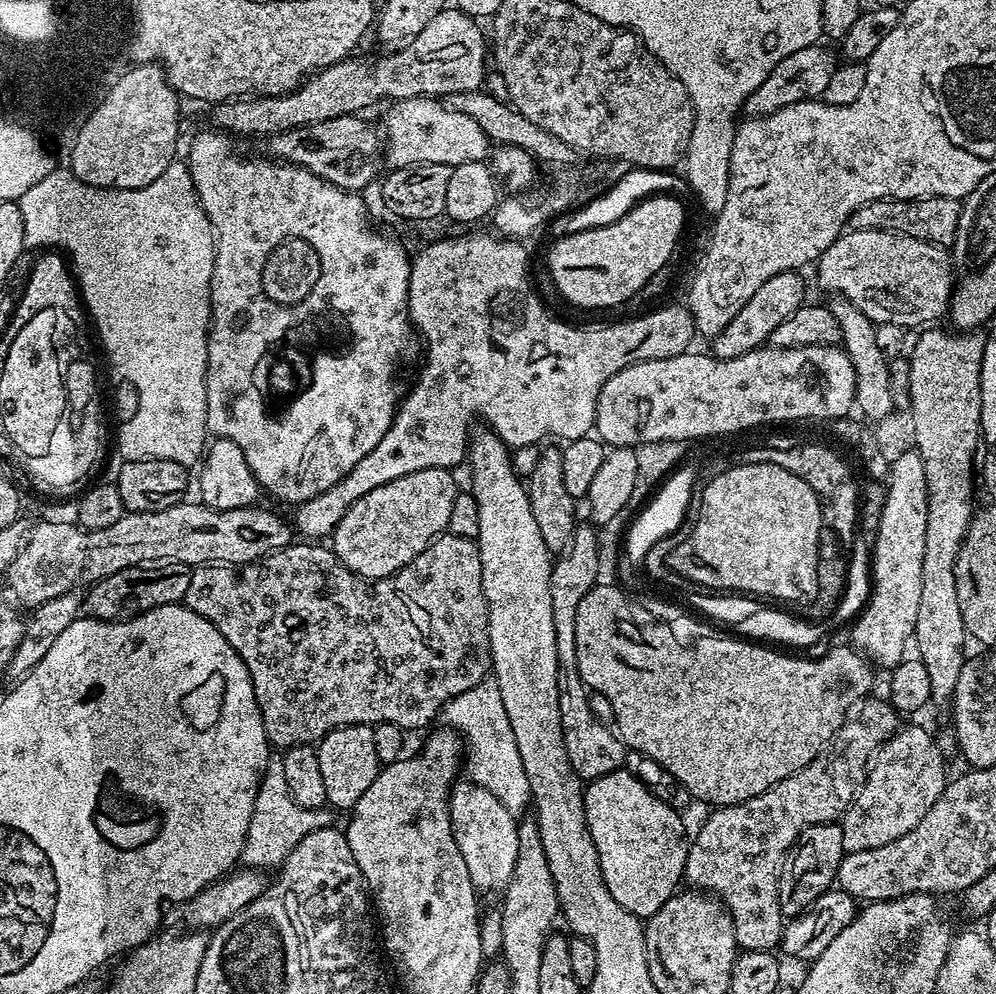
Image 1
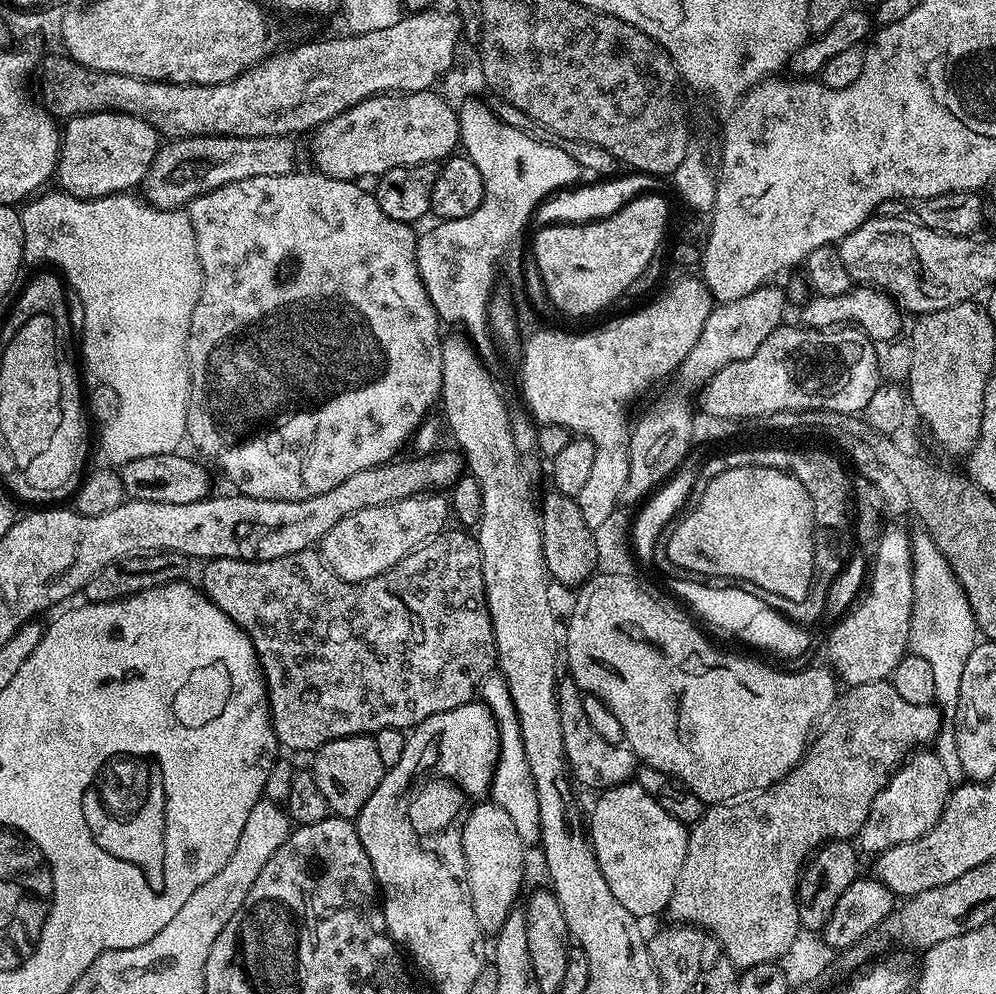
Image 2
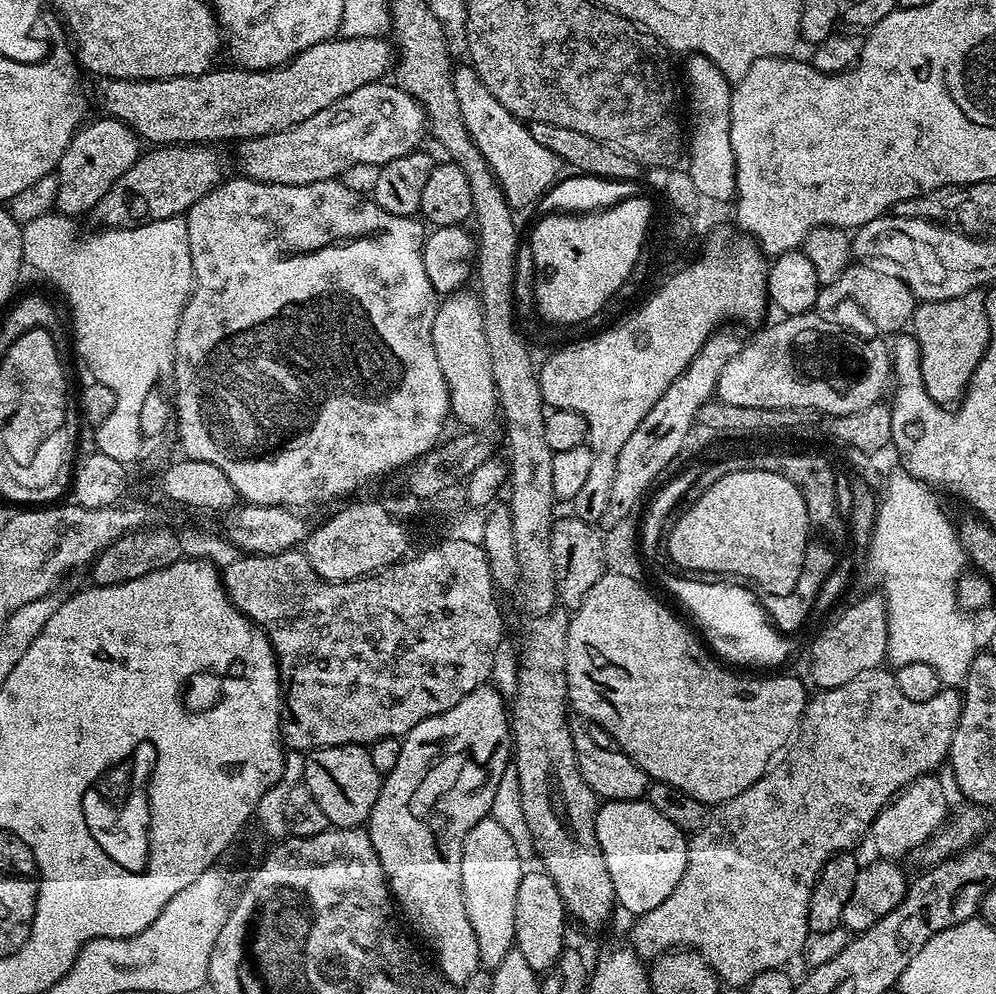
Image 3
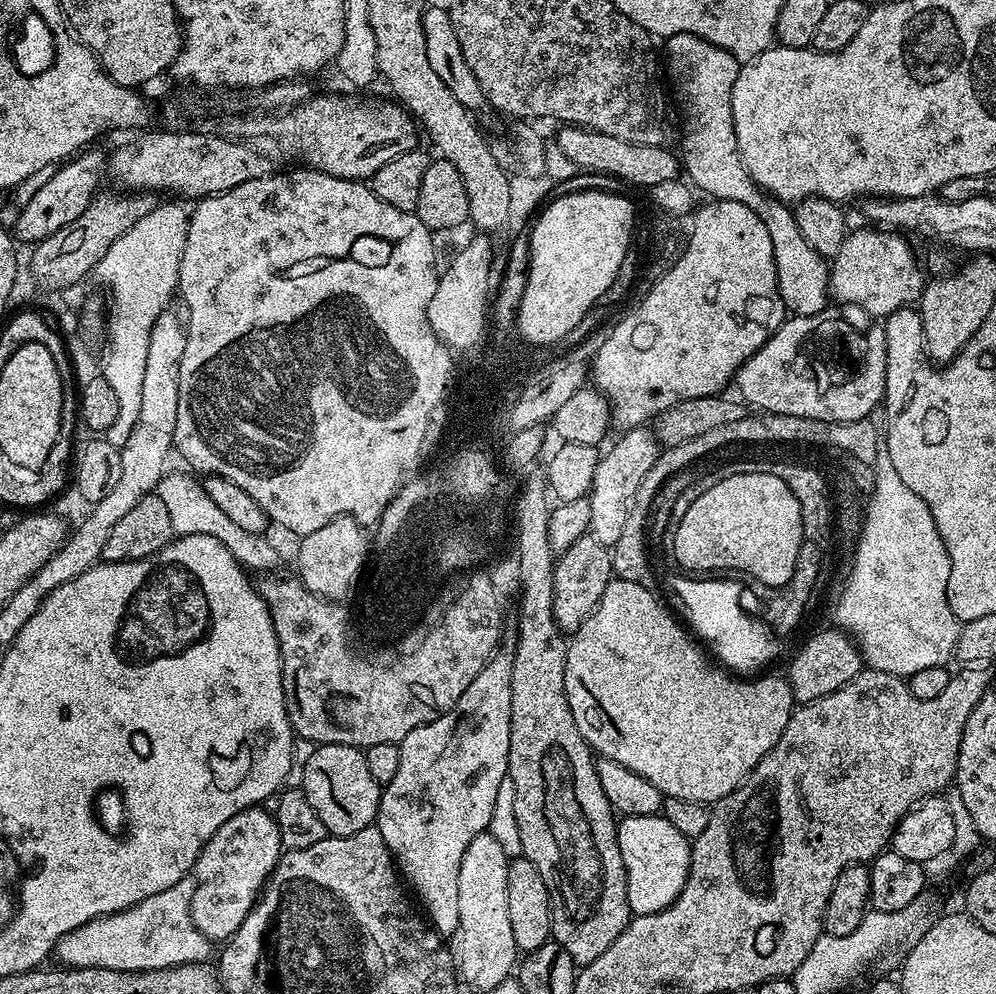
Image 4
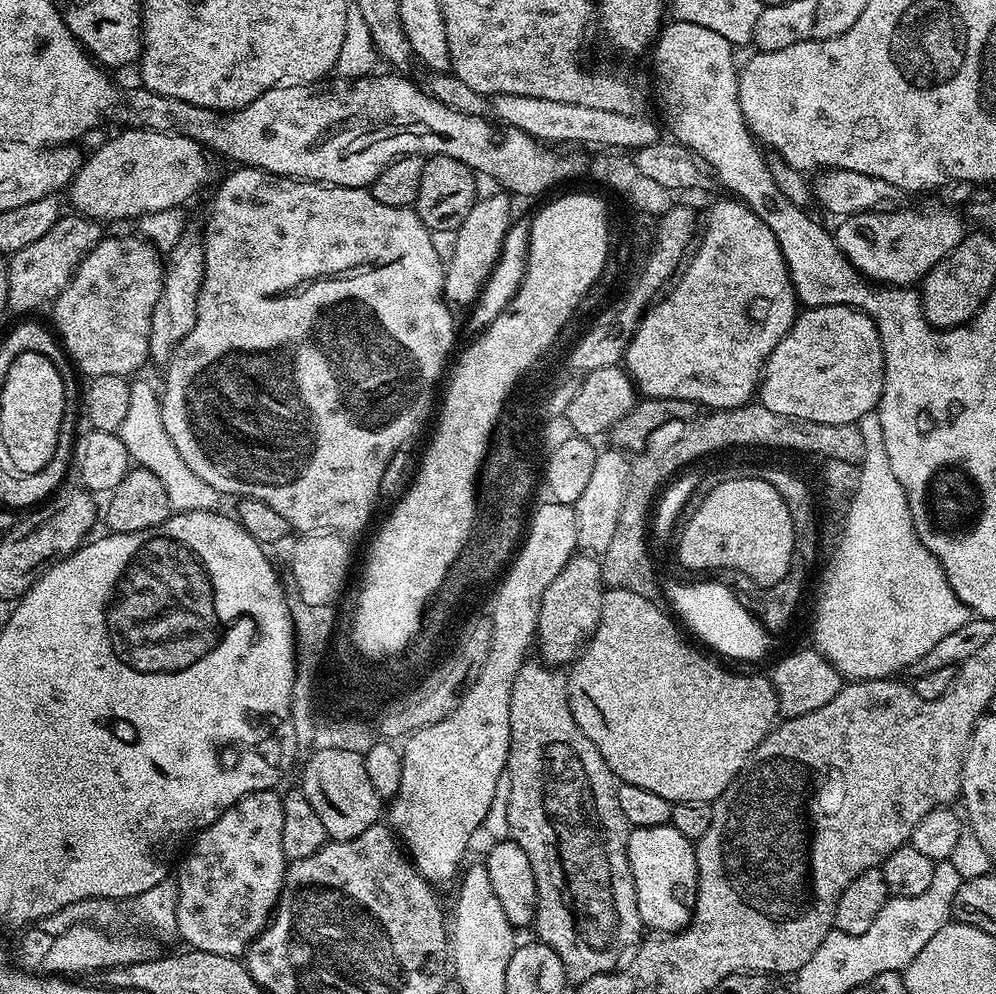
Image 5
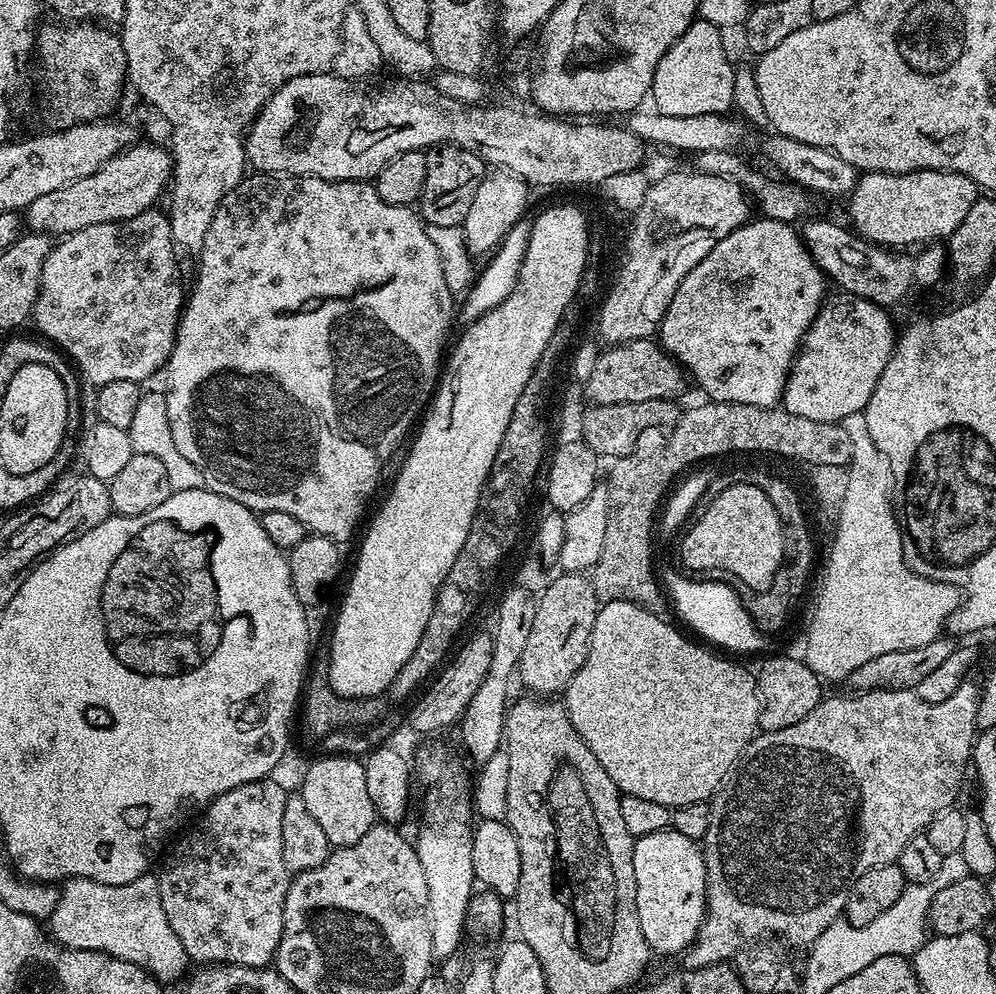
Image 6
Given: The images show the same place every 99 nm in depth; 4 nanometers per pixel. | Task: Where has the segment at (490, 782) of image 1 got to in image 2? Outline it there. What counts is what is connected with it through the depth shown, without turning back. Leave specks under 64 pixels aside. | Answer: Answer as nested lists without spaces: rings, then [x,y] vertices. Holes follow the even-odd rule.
[[[493,670],[478,689],[479,699],[492,711],[496,725],[500,731],[500,760],[496,764],[496,773],[490,789],[491,803],[506,812],[510,822],[514,822],[514,830],[525,846],[536,846],[540,843],[540,819],[538,818],[538,794],[534,786],[534,778],[530,774],[530,762],[526,762],[526,750],[522,746],[522,734],[518,726],[518,716],[514,710],[514,702],[510,698],[508,684],[499,671]]]

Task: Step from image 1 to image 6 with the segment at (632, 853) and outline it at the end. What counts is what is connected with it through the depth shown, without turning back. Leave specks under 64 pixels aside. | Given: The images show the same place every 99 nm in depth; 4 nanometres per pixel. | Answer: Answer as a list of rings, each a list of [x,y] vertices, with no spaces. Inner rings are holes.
[[[674,831],[646,834],[634,843],[634,882],[636,883],[636,905],[638,922],[653,953],[661,952],[664,956],[683,953],[696,941],[700,923],[706,915],[708,902],[708,879],[701,845],[686,838],[686,834]]]

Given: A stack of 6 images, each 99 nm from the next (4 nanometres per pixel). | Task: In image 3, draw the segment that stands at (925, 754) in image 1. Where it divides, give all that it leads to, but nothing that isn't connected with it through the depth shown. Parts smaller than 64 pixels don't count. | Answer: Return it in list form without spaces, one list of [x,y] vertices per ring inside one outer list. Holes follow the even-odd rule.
[[[939,775],[919,776],[876,815],[870,833],[870,841],[876,847],[875,855],[880,858],[901,858],[900,856],[910,855],[915,848],[916,851],[923,849],[928,839],[944,827],[949,816],[950,809],[942,794]]]

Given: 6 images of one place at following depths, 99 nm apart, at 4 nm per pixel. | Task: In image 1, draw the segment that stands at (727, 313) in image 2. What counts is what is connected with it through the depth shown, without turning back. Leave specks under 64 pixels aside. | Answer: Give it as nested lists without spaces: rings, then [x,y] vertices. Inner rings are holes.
[[[793,270],[774,274],[770,282],[762,282],[762,286],[754,290],[750,302],[746,302],[746,306],[742,306],[742,310],[738,310],[738,314],[734,314],[730,322],[726,322],[726,328],[717,336],[711,337],[711,355],[717,356],[719,360],[729,360],[767,345],[774,330],[778,330],[778,326],[782,326],[782,322],[786,322],[786,318],[790,318],[790,314],[794,314],[805,303],[804,280],[800,275],[799,271]]]

